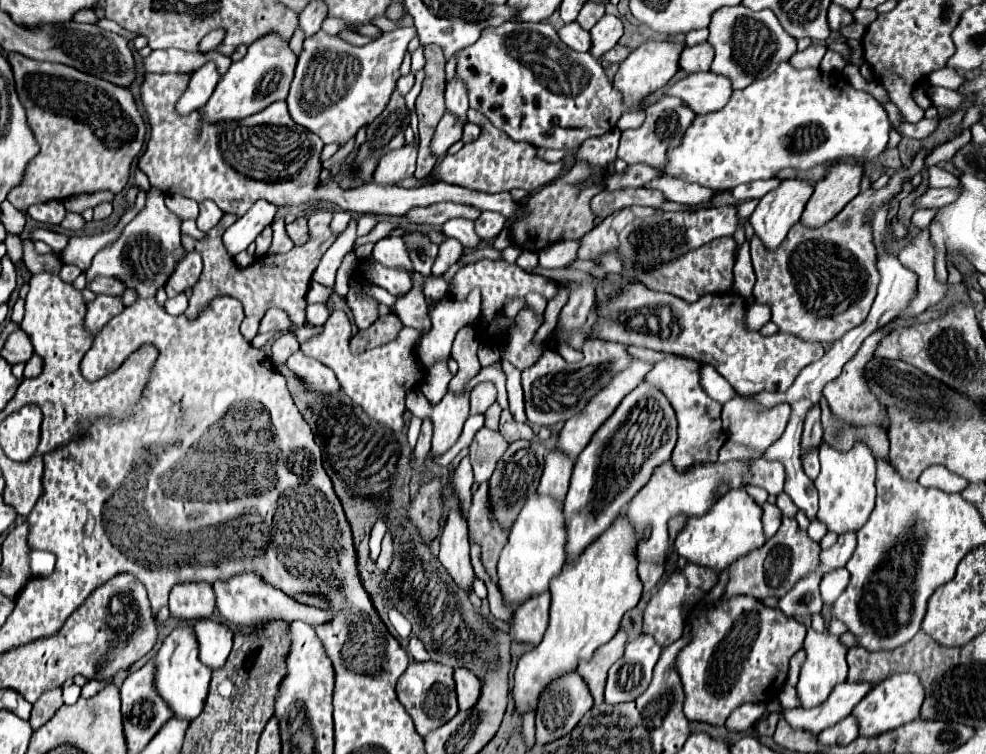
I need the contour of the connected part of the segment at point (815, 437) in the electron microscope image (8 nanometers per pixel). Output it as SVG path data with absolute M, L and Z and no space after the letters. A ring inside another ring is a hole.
M820 404L812 406L804 418L804 432L802 432L802 454L808 446L820 446L822 442L822 422L820 422Z

